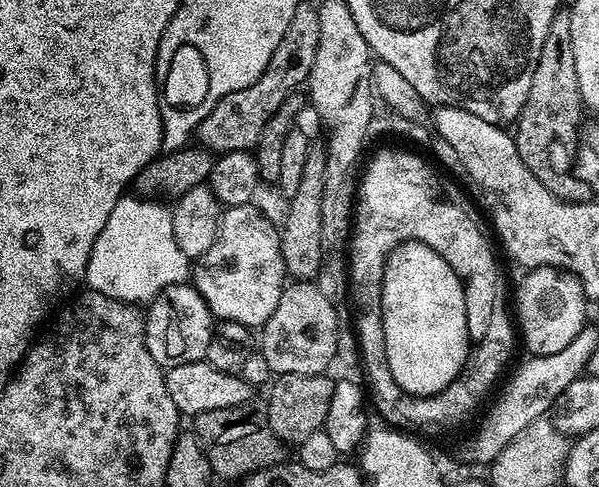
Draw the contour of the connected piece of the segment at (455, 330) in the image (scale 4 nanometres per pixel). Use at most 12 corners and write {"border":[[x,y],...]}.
{"border":[[404,241],[383,268],[385,369],[432,397],[473,348],[463,283]]}

